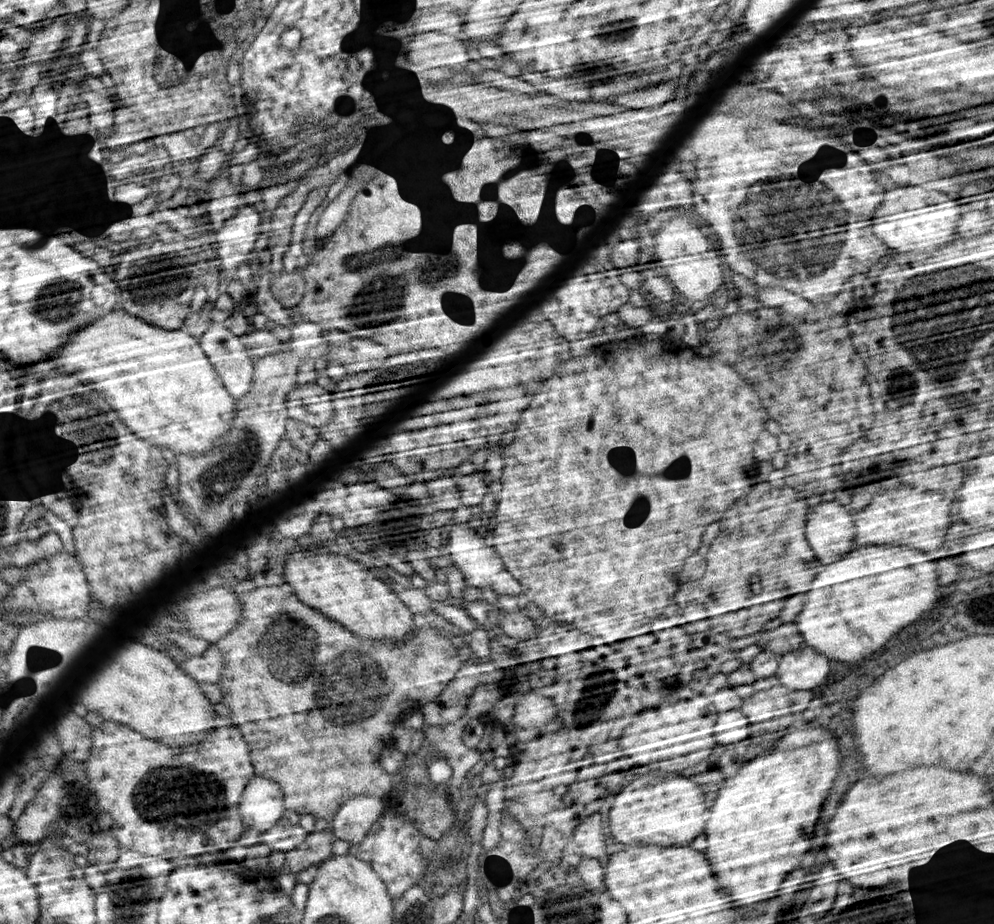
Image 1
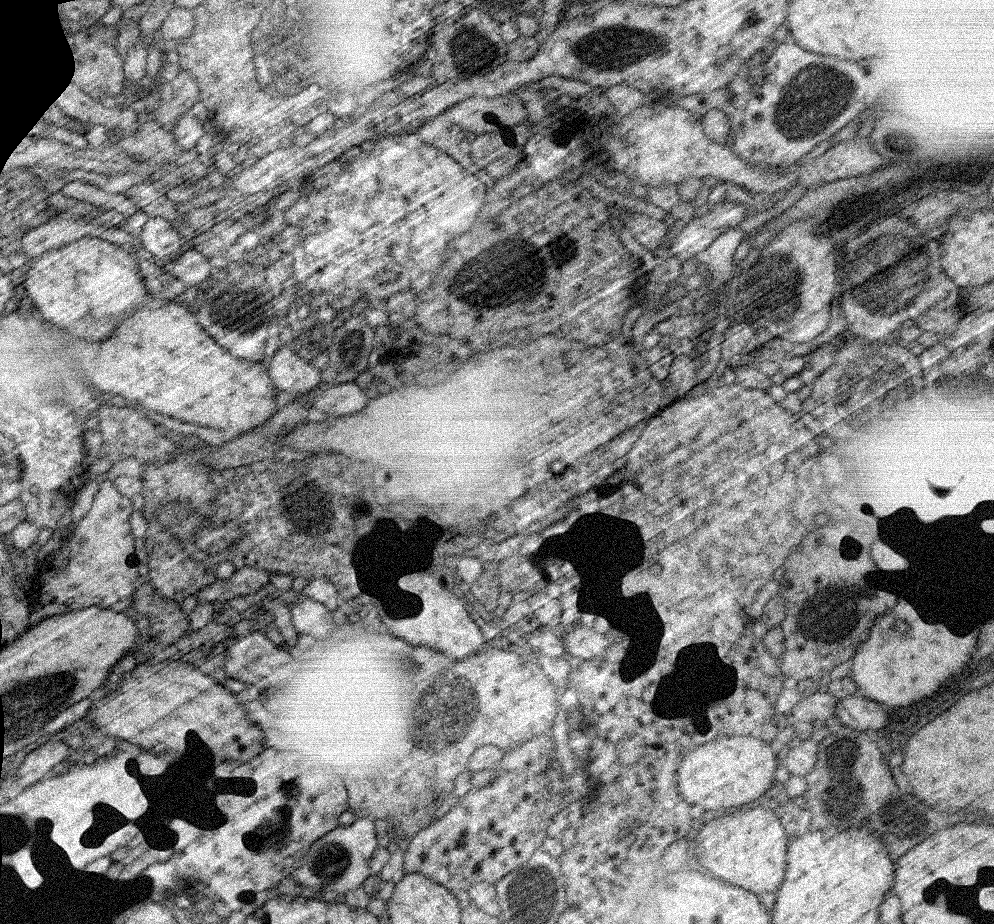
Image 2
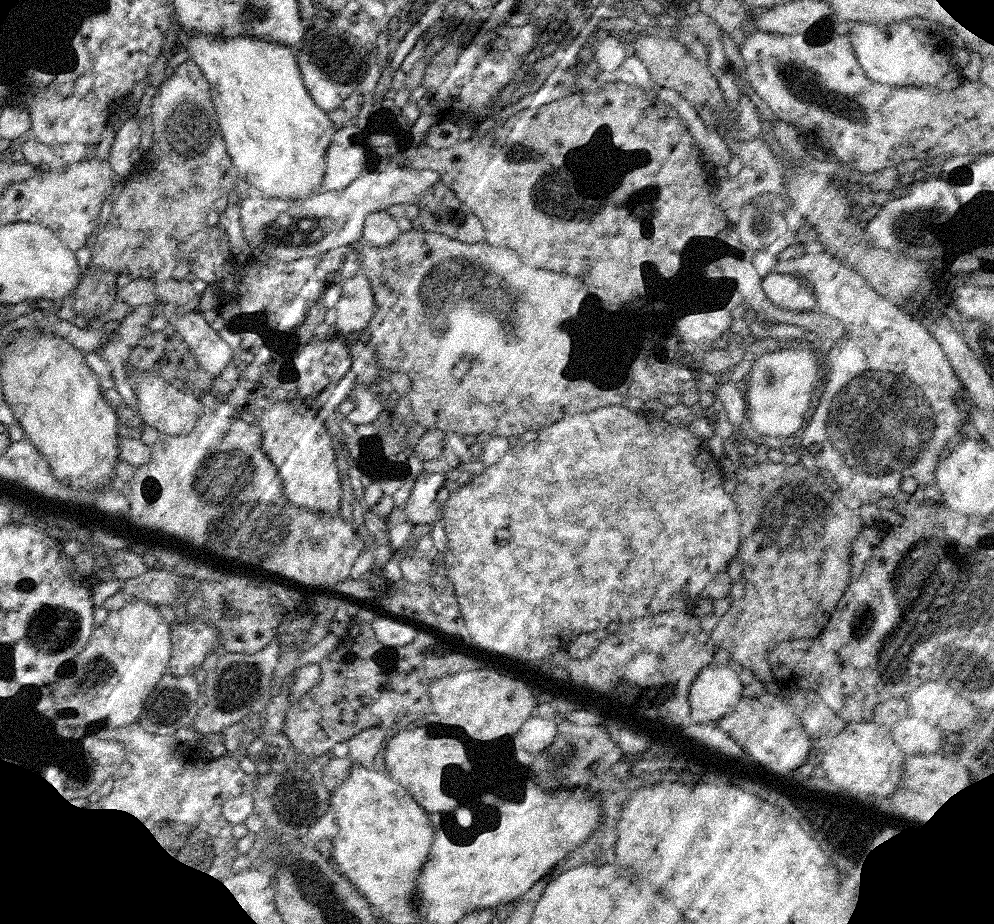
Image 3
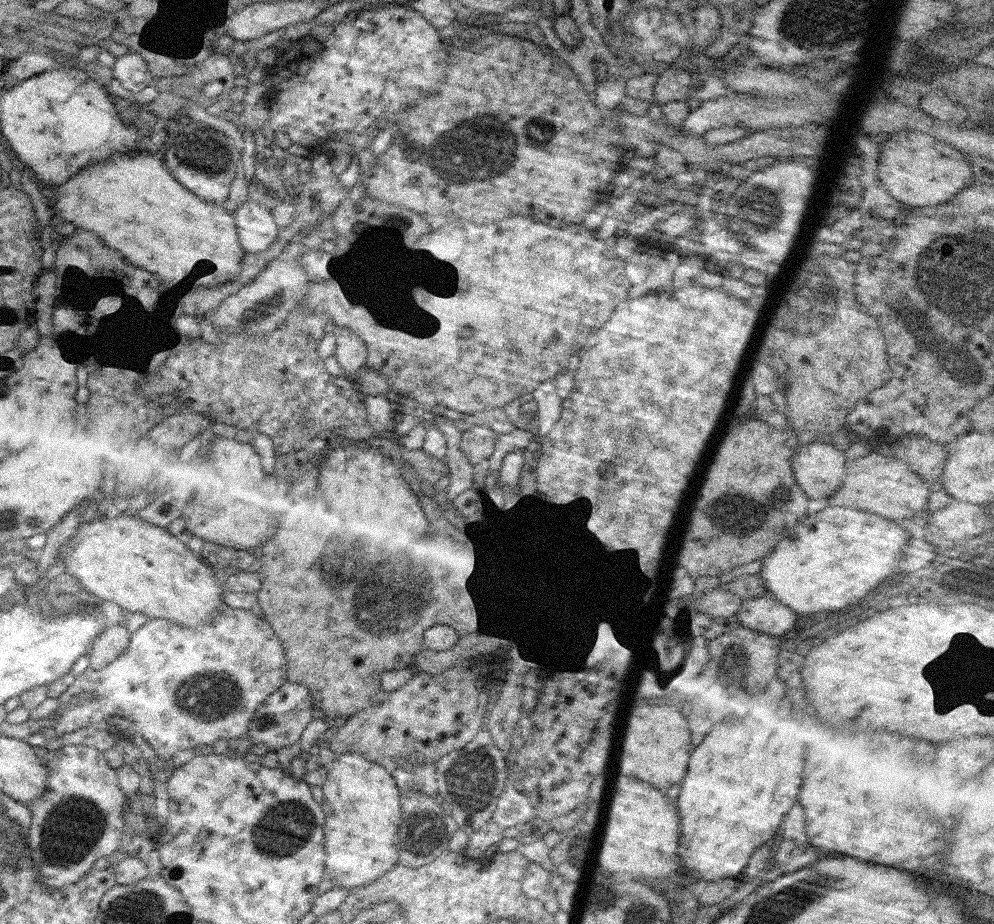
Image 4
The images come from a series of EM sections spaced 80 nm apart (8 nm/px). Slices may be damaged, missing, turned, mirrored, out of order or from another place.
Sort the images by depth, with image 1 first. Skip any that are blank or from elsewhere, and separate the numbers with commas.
1, 3, 4, 2

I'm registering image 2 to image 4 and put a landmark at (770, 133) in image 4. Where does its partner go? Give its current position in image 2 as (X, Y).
(774, 223)

